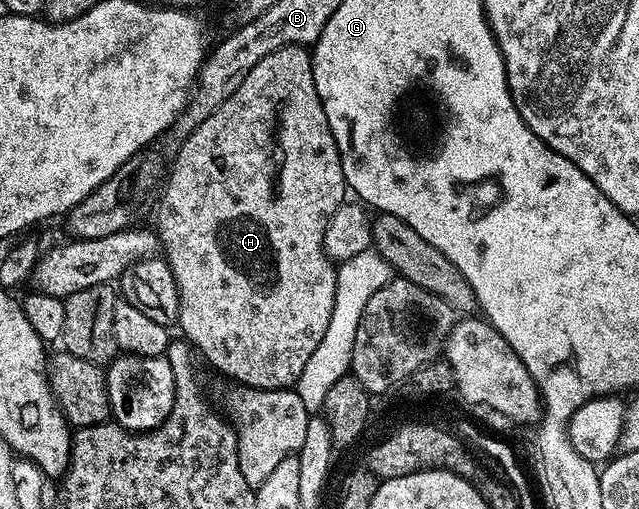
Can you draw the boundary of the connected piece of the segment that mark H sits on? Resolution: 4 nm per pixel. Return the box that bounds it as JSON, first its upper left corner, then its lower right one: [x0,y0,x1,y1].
[157,47,349,390]

